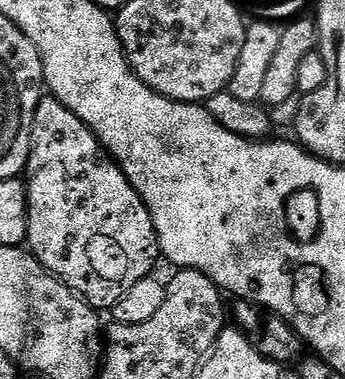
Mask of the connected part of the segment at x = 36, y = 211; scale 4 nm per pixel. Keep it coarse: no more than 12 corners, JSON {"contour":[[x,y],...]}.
{"contour":[[37,106],[26,247],[92,308],[152,275],[159,239],[103,145]]}

